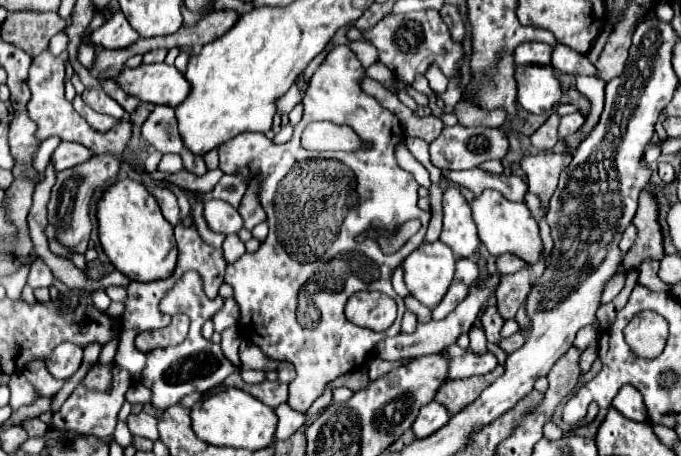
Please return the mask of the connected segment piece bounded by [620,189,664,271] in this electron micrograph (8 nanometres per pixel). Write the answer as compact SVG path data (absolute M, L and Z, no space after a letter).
M644 189L640 193L638 211L632 219L632 223L638 229L638 239L636 239L634 247L630 249L630 253L624 255L620 271L638 267L648 257L652 257L652 259L664 257L664 241L662 241L662 227L658 223L658 213L660 213L660 209L658 209L656 197L648 189Z

